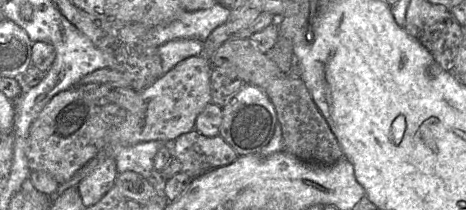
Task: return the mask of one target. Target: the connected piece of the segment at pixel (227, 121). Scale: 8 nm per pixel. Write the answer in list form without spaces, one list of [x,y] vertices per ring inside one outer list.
[[[245,84],[223,108],[219,136],[234,149],[239,157],[259,154],[270,142],[277,122],[275,107],[267,94],[256,86]]]

